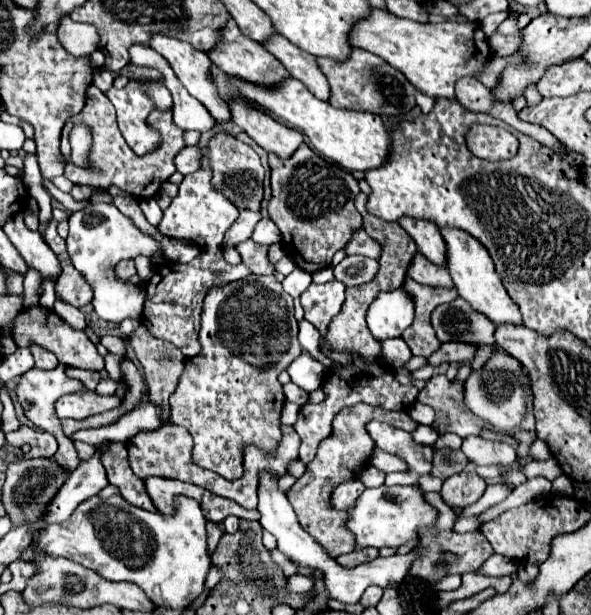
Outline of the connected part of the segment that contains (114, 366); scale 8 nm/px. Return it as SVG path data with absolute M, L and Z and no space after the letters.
M108 352L108 354L104 356L104 360L106 360L106 370L108 370L110 378L116 380L116 382L120 382L120 380L124 378L124 374L120 374L120 362L124 362L124 358L128 358L126 352L124 352L124 354L112 354L112 352Z

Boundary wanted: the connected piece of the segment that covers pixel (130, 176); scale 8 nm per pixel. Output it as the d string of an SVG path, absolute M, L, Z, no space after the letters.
M90 86L88 88L88 96L86 96L86 106L80 114L72 116L64 130L62 130L62 144L60 150L62 154L70 152L70 144L68 144L68 134L76 124L86 124L92 130L92 146L90 146L90 158L88 158L88 168L80 168L74 164L66 164L64 168L64 176L72 182L72 184L90 184L90 186L118 186L126 192L132 192L138 198L154 198L160 192L160 186L176 172L174 166L174 156L178 154L178 150L184 148L184 138L180 128L174 126L172 122L172 112L170 110L152 110L148 116L148 126L152 130L156 130L160 134L160 146L144 156L138 156L136 152L132 152L132 148L126 144L124 136L118 130L116 124L116 110L112 106L112 102L96 88Z

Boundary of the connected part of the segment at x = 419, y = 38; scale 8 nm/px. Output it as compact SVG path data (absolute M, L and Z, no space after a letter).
M372 8L368 18L360 18L360 22L352 26L348 38L352 38L352 46L368 50L398 68L418 90L432 98L454 98L456 80L462 76L474 76L490 58L488 40L476 22L446 20L440 24L422 24L378 8Z

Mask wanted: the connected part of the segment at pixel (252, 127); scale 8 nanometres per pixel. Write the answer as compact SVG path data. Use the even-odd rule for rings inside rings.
M242 98L230 100L232 120L266 152L276 154L278 158L290 158L290 154L304 142L304 136L298 130L292 130L268 114L248 106Z

